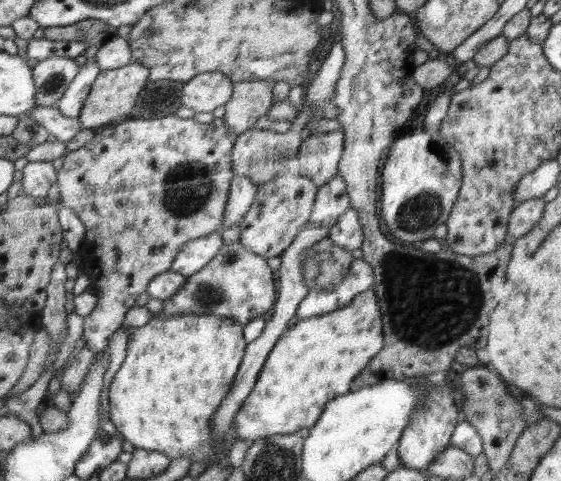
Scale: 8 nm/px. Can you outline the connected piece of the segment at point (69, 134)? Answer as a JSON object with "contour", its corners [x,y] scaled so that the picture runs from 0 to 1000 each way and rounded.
{"contour":[[[71,220],[53,227],[48,237],[57,249],[73,258],[107,295],[121,295],[148,268],[139,245],[118,245],[100,220]]]}

